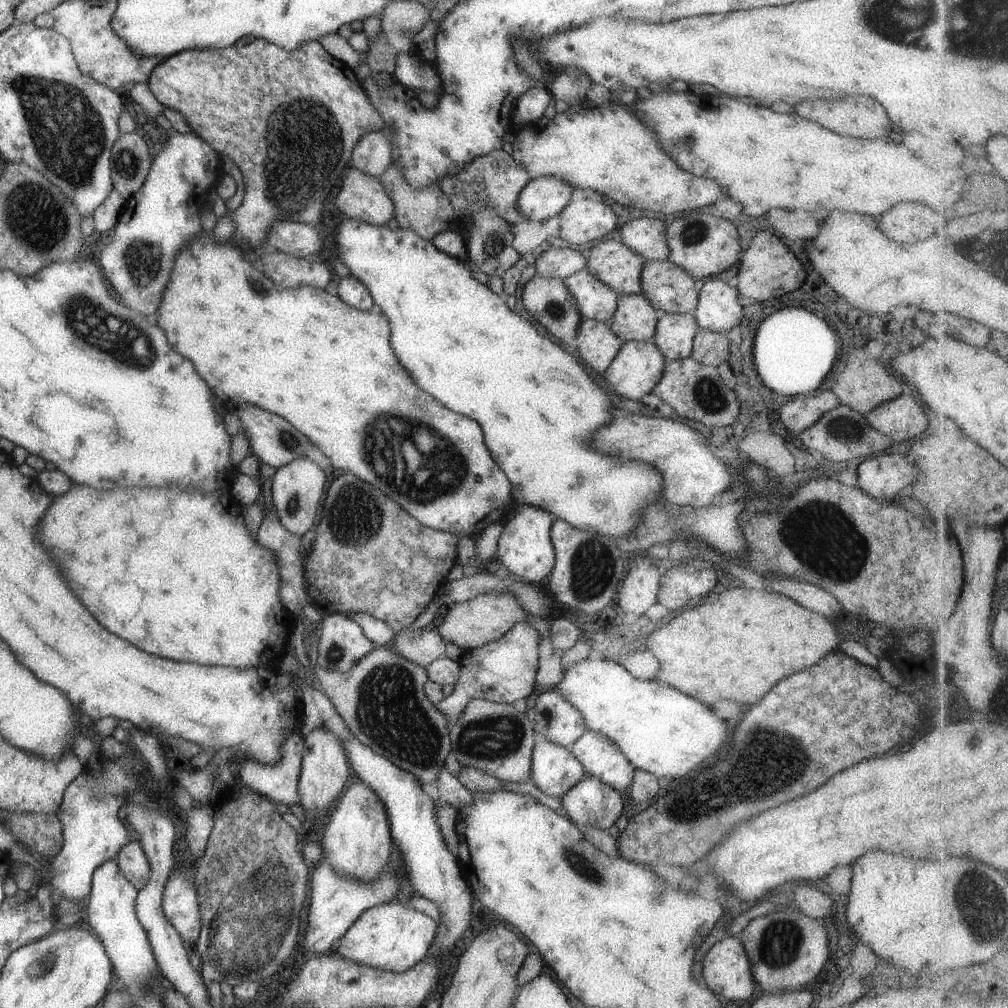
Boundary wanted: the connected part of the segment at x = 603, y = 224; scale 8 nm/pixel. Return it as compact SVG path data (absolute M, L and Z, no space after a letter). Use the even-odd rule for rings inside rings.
M593 199L571 201L558 214L558 237L571 247L599 238L614 229L610 206Z

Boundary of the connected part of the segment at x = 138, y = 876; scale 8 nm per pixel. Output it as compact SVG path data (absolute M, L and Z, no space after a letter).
M138 840L126 842L115 856L123 876L137 889L143 888L150 875L150 864Z

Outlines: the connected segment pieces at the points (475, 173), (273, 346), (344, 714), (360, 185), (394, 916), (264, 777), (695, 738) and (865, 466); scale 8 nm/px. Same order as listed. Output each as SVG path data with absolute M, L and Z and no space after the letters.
M495 149L470 160L459 172L442 177L437 184L458 215L462 212L476 213L480 209L491 208L501 220L512 225L526 220L516 210L515 203L519 191L528 180L524 168L518 165L511 155L501 149Z
M205 230L199 236L195 236L195 240L191 240L189 244L183 243L178 250L172 264L171 276L167 280L167 288L163 290L163 298L157 308L157 326L163 330L171 348L175 352L179 352L179 356L187 356L193 362L197 374L207 382L207 386L213 390L213 394L217 394L217 398L222 400L227 408L247 403L283 417L288 423L291 423L293 428L306 436L330 460L332 466L347 470L347 472L359 476L361 480L369 482L371 486L379 488L385 496L389 496L395 504L399 504L405 512L409 512L423 526L450 532L457 539L463 536L476 538L488 524L498 520L503 508L512 498L507 478L503 476L497 463L493 462L489 456L480 426L473 419L468 419L466 416L445 408L428 392L422 391L407 376L407 372L403 372L403 368L399 368L395 354L391 352L391 346L389 346L389 324L383 314L359 312L348 304L343 304L337 295L331 296L323 289L314 289L305 285L283 288L272 283L258 267L241 258L239 247L227 240L224 242L211 240L211 232L205 232Z
M375 646L347 672L328 671L319 665L314 666L314 671L313 674L309 673L308 678L327 695L337 714L361 744L367 745L375 754L385 757L397 768L410 772L421 782L436 780L437 772L450 752L450 737L446 718L424 693L424 684L428 679L425 668L413 664L399 653L394 654L387 646Z
M351 166L333 202L347 219L382 225L387 224L393 217L392 200L387 196L378 177L365 174Z
M390 901L381 903L365 909L344 932L340 946L337 946L337 955L379 971L405 972L428 954L437 929L431 918L408 906L400 906L397 902L391 904Z
M297 730L289 731L280 746L280 759L273 764L263 764L253 759L239 760L237 764L237 776L243 785L256 790L257 793L267 797L275 804L279 802L285 806L288 804L298 804L299 797L296 791L298 776L300 773L300 762L302 761L302 750L304 739Z
M581 659L563 666L560 681L555 690L566 700L583 719L583 724L591 731L605 735L621 751L621 754L634 766L654 774L657 778L675 778L687 774L691 768L705 762L725 738L723 720L719 720L709 708L683 696L671 686L636 679L617 664L619 661Z
M880 454L858 464L856 480L863 493L880 502L892 502L897 493L909 487L918 470L907 454Z

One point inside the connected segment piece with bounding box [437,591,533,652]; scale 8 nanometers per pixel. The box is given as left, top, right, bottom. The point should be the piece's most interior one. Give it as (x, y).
(476, 621)

